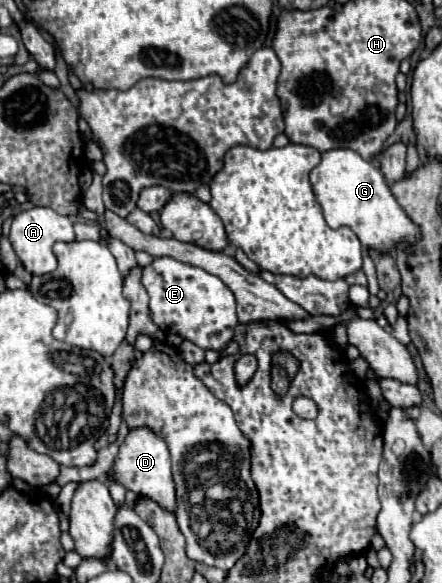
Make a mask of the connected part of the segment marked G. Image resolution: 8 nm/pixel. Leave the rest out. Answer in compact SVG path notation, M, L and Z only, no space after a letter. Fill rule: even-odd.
M329 149L321 153L319 165L309 173L309 181L331 229L351 227L365 247L373 247L377 251L387 251L397 243L405 243L405 249L413 251L411 245L421 235L417 225L413 225L413 221L397 205L381 171L371 161L365 161L357 151Z

